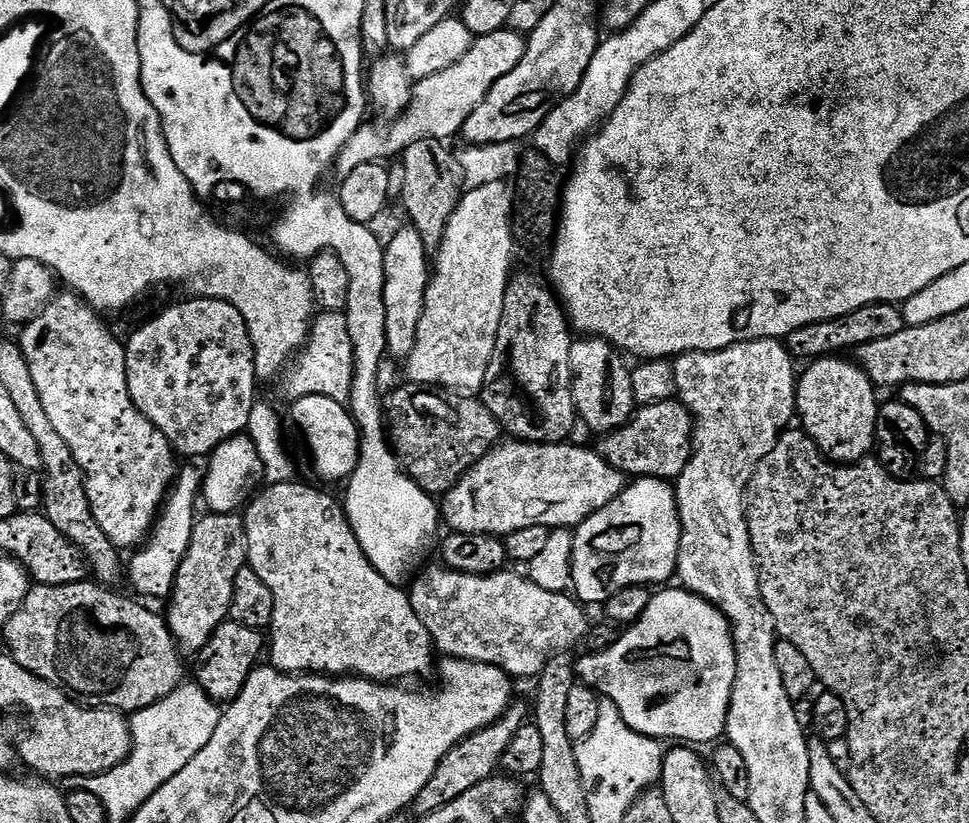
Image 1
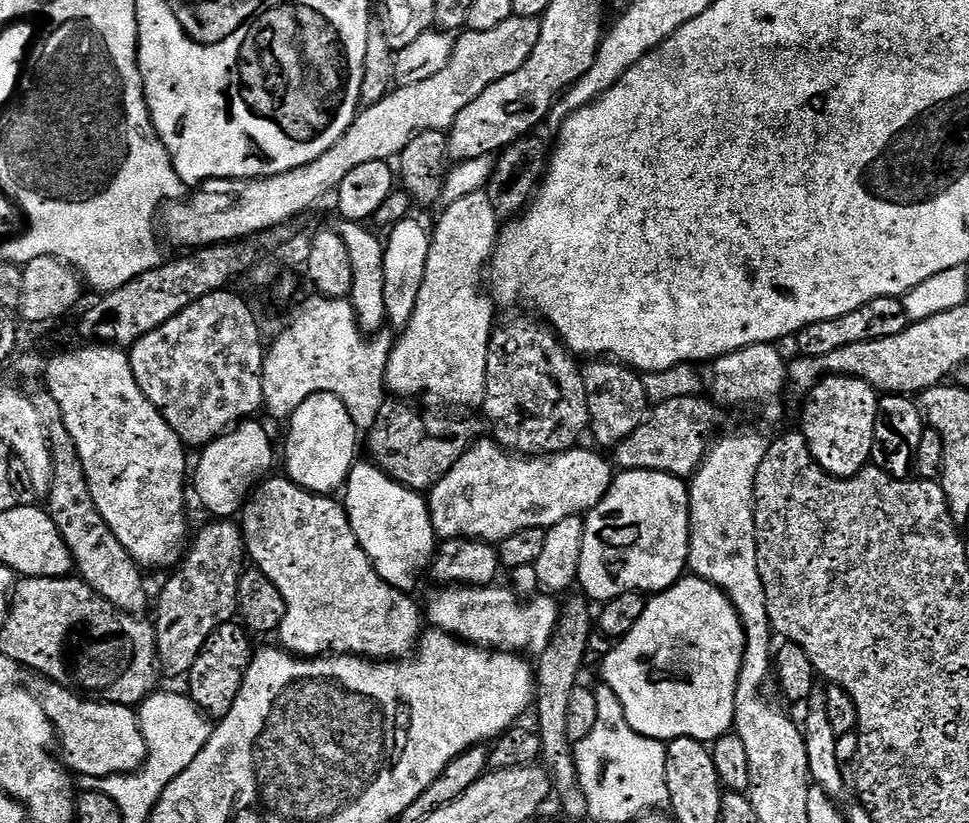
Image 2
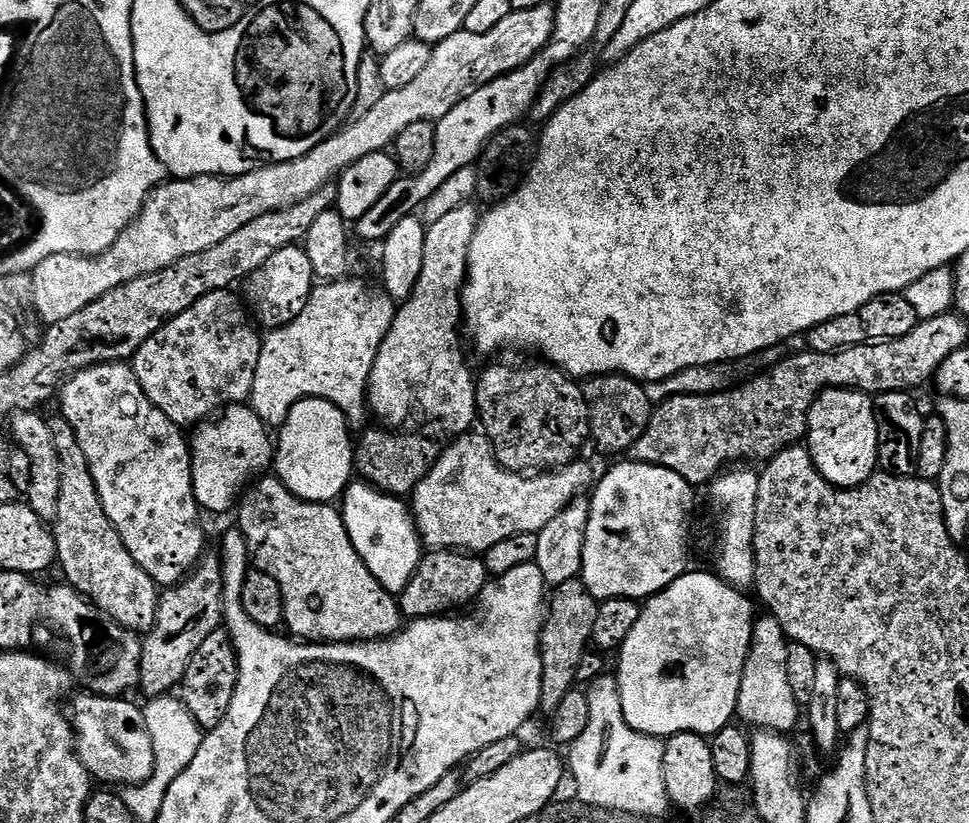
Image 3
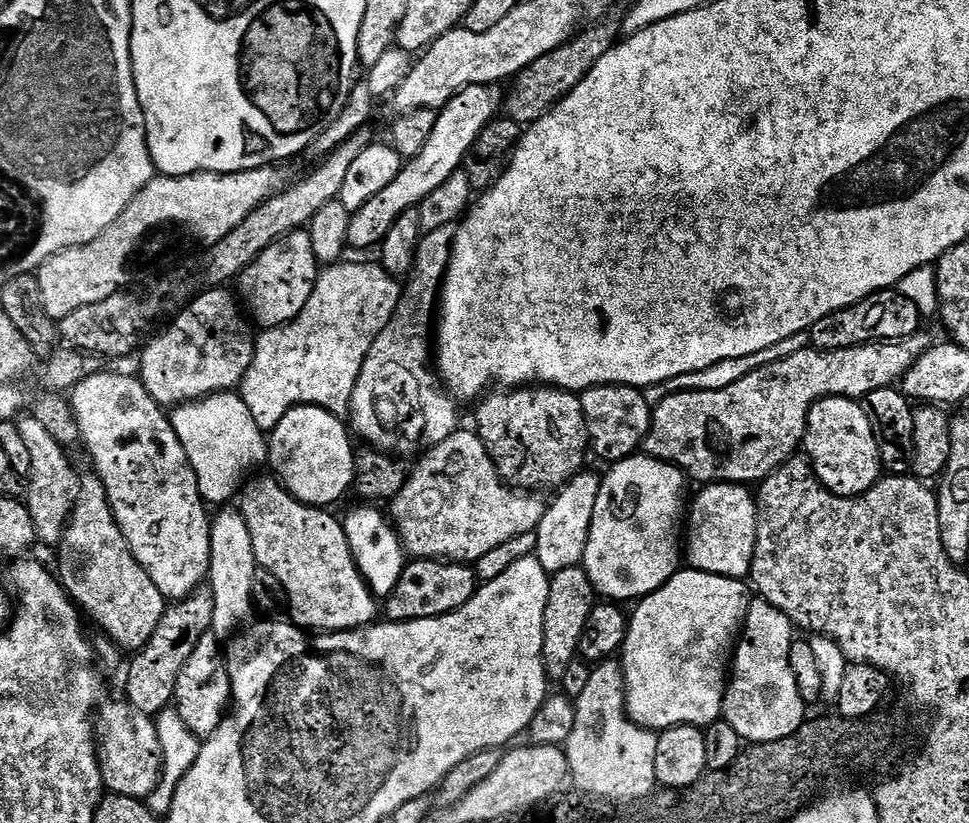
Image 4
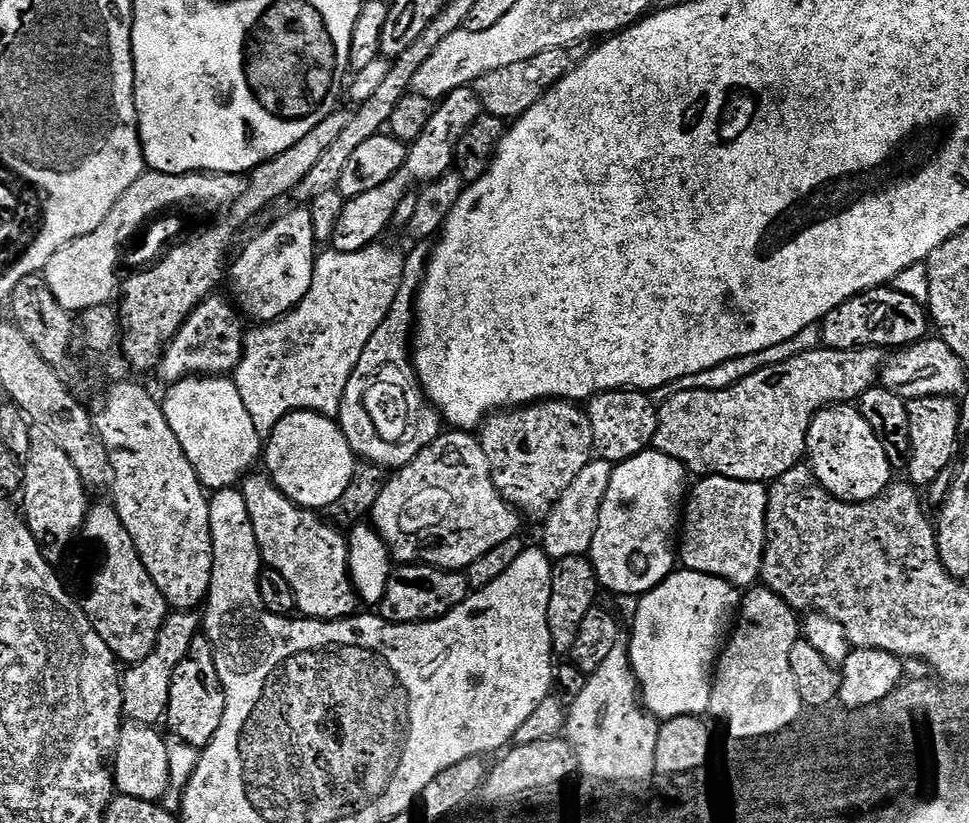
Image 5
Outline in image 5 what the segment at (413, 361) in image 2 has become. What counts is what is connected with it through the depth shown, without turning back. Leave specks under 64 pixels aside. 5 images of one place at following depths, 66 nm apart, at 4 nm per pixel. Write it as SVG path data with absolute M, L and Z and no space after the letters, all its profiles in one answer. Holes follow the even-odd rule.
M420 242L415 247L404 257L402 290L398 290L390 314L386 314L382 326L378 326L370 342L366 342L358 366L354 366L350 382L346 382L346 394L342 394L338 417L342 434L346 434L346 442L350 442L357 457L385 470L401 468L418 458L418 454L422 454L427 444L438 439L442 431L442 417L426 399L412 367L410 337L416 322L416 295L420 292L430 255L427 243Z

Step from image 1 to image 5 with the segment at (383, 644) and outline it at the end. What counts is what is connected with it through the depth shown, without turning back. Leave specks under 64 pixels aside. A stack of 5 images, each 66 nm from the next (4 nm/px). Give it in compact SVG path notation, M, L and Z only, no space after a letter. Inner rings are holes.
M248 474L243 477L242 483L239 485L242 498L246 498L246 514L250 514L250 526L254 526L254 538L260 547L260 559L267 567L278 570L278 574L282 574L282 578L286 578L286 582L290 582L290 590L294 590L294 598L296 599L296 606L301 617L309 620L345 620L347 616L353 615L357 611L358 597L355 588L352 587L352 576L348 573L348 542L343 535L339 536L334 529L328 524L323 524L319 520L315 511L307 508L300 508L290 498L286 498L276 485L272 483L267 475Z

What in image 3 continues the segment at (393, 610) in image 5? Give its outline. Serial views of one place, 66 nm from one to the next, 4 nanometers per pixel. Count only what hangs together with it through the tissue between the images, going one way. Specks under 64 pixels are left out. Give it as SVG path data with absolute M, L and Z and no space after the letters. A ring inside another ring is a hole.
M454 548L425 551L420 557L420 565L414 578L410 578L406 590L398 593L401 613L409 621L427 620L429 616L451 613L455 604L464 604L467 600L479 601L489 579L483 555Z

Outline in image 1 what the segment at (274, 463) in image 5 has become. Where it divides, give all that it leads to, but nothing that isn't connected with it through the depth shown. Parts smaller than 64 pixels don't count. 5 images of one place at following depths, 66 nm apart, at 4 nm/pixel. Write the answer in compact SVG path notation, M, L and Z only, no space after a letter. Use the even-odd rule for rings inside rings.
M307 396L291 405L292 420L304 431L304 444L308 447L308 456L312 459L312 468L324 480L347 481L356 468L358 455L358 429L352 413L341 401L325 396Z

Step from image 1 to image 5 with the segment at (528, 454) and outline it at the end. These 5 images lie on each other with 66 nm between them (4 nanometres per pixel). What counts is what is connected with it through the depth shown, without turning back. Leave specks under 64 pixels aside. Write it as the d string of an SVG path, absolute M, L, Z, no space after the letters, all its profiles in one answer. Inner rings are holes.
M468 430L441 431L440 437L427 444L422 450L422 454L418 454L418 458L414 458L406 466L395 469L385 479L382 492L378 494L378 500L374 502L370 513L371 527L375 528L377 534L384 540L384 545L388 547L388 555L392 557L397 565L428 564L431 568L443 568L446 572L466 570L471 564L478 562L478 558L482 558L482 554L487 554L489 550L494 550L494 546L499 546L501 542L506 542L506 538L514 538L521 535L520 520L522 521L521 513L517 512L511 504L505 502L502 494L498 494L490 474L490 462L486 462L486 450L482 450L479 439Z

